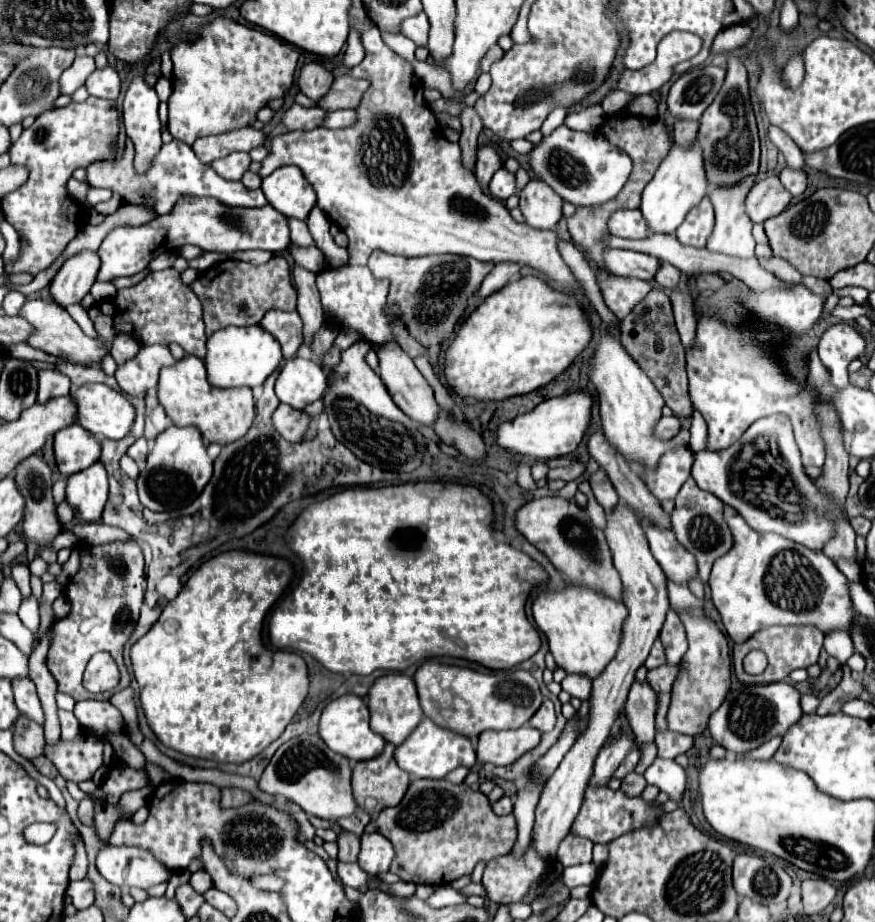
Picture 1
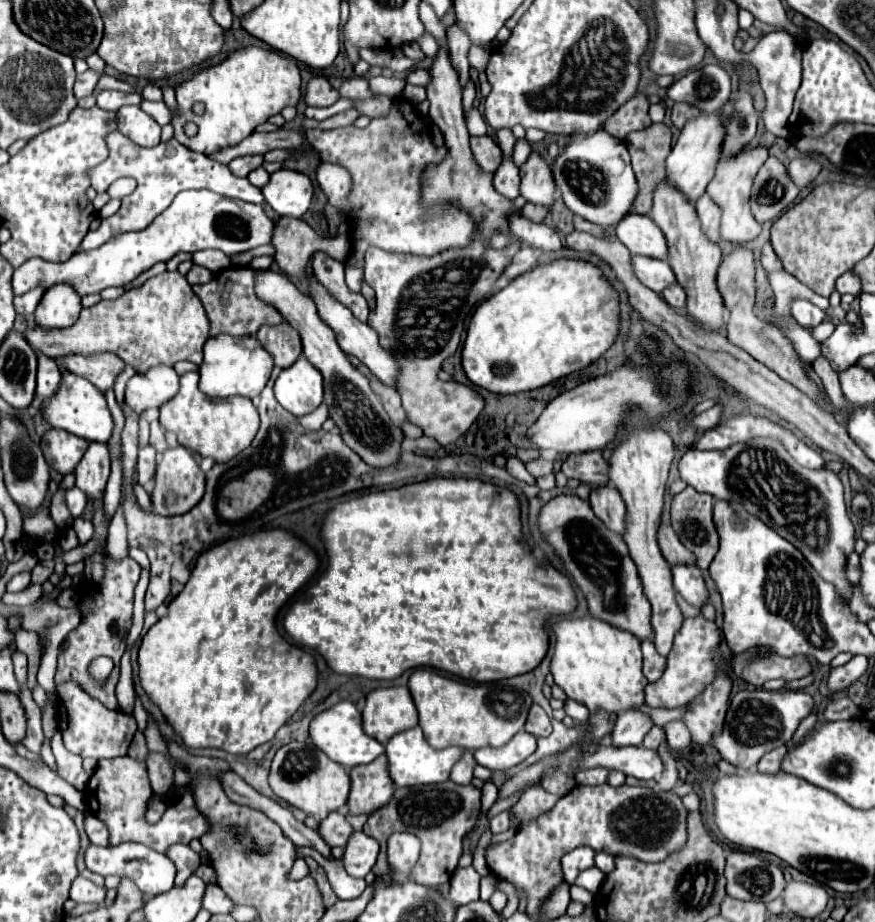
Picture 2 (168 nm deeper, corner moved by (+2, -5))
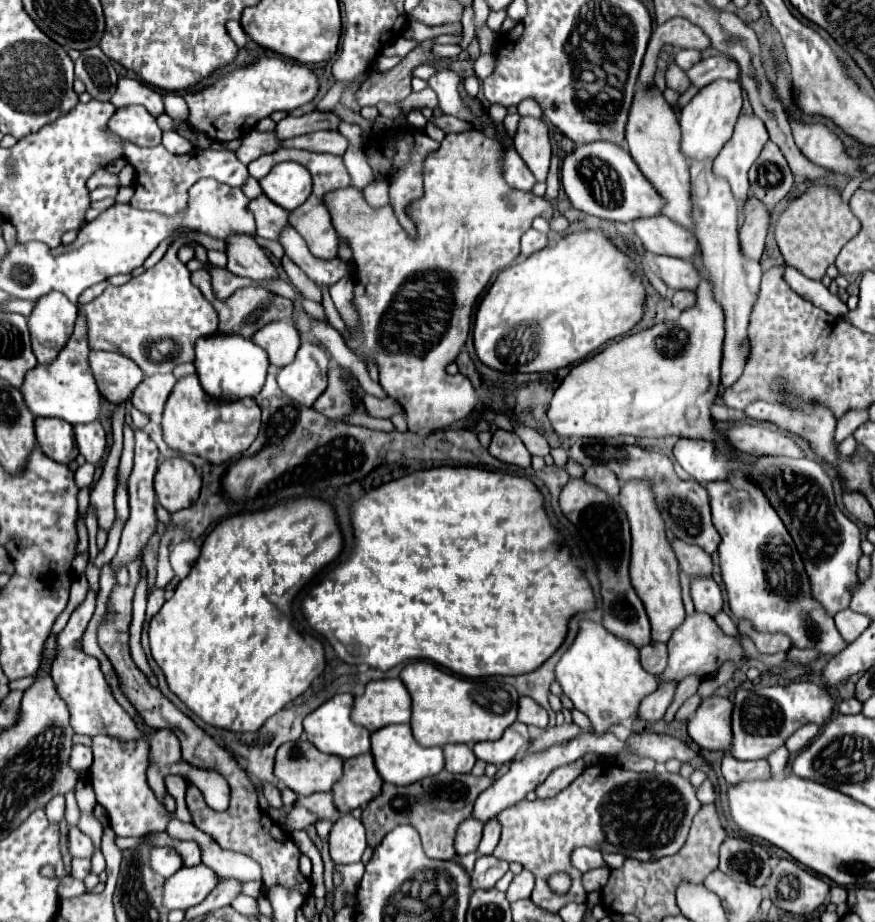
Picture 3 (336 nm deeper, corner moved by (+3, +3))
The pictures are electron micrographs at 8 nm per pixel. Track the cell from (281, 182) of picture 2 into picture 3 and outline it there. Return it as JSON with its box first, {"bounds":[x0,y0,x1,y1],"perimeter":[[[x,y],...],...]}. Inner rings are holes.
{"bounds":[260,161,312,211],"perimeter":[[[286,161],[274,165],[272,171],[260,181],[260,187],[268,199],[292,211],[310,197],[312,179],[300,163]]]}

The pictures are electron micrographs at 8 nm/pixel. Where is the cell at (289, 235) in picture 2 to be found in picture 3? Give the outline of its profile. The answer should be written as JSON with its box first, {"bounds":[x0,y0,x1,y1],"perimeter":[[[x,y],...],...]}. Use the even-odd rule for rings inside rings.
{"bounds":[248,195,290,241],"perimeter":[[[258,195],[256,199],[252,199],[248,207],[254,213],[258,235],[264,237],[264,239],[274,239],[276,241],[280,229],[288,225],[290,211],[278,207],[266,195]]]}

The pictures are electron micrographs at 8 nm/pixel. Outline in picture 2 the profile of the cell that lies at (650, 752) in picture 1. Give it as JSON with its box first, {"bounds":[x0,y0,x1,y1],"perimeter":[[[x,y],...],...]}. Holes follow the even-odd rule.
{"bounds":[641,727,663,749],"perimeter":[[[653,727],[653,729],[645,735],[645,739],[643,739],[641,745],[643,745],[645,749],[657,749],[661,741],[663,741],[663,727]]]}

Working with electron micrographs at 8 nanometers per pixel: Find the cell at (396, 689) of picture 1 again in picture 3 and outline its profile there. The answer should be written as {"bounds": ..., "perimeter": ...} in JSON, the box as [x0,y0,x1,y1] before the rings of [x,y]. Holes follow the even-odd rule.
{"bounds":[352,679,412,733],"perimeter":[[[380,679],[366,685],[364,695],[354,699],[352,721],[370,733],[390,723],[410,723],[412,701],[400,679]]]}

